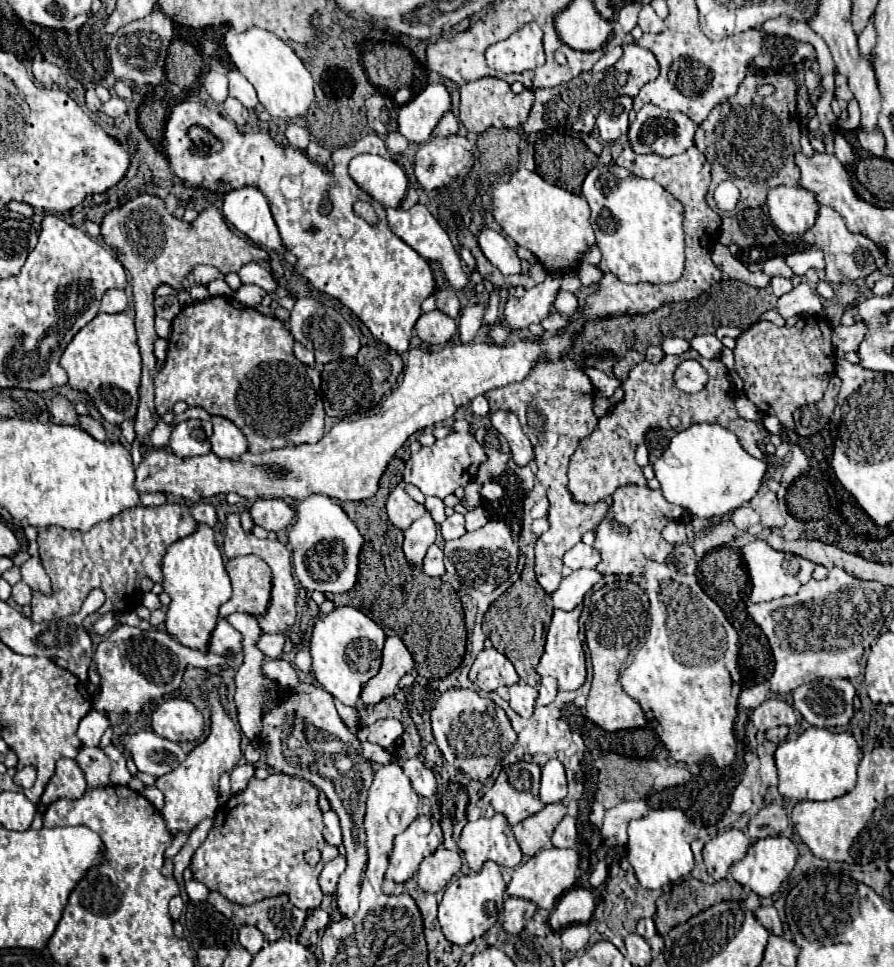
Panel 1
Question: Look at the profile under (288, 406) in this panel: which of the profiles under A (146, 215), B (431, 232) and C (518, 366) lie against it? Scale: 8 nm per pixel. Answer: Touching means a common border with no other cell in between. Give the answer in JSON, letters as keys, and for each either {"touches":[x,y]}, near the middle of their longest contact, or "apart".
{"A":{"touches":[154,394]},"B":"apart","C":{"touches":[285,446]}}

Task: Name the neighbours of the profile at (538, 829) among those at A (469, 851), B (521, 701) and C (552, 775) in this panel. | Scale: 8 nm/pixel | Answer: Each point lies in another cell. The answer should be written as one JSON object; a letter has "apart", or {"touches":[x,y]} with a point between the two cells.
{"A":{"touches":[517,842]},"B":"apart","C":{"touches":[553,802]}}

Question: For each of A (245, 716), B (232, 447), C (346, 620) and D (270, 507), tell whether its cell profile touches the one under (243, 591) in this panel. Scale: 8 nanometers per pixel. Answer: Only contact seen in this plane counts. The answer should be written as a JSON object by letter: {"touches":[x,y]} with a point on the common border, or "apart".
{"A":{"touches":[242,612]},"B":"apart","C":"apart","D":"apart"}

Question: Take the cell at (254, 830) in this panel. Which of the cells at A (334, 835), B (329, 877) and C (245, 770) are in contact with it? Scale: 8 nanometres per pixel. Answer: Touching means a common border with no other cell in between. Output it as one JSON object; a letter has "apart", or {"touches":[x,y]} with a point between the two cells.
{"A":{"touches":[323,835]},"B":{"touches":[321,871]},"C":{"touches":[245,787]}}

